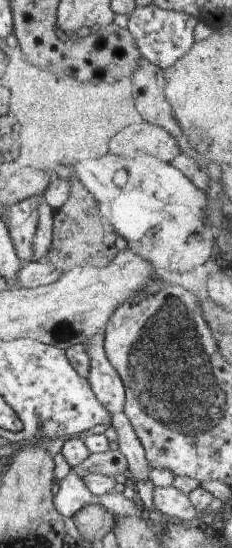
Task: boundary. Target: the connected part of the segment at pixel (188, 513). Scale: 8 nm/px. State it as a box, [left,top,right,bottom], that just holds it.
[153,485,200,522]

